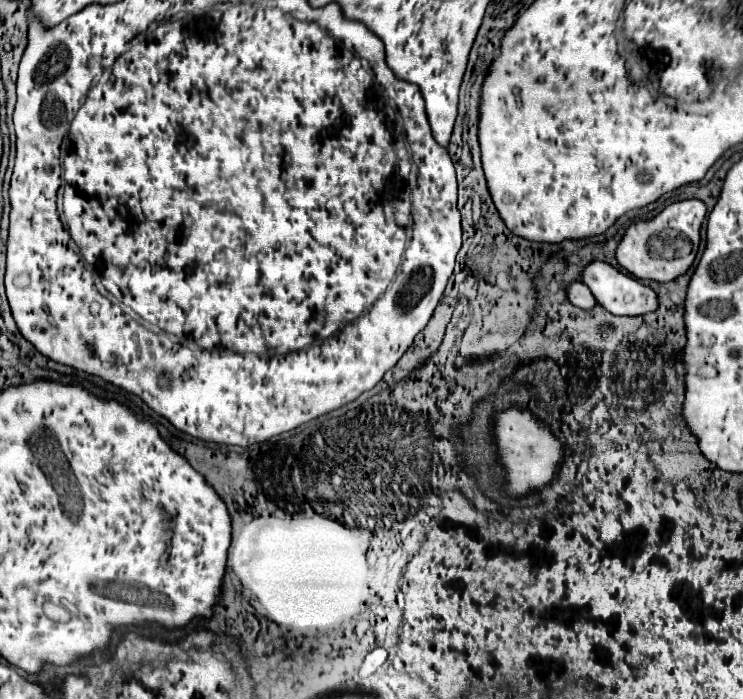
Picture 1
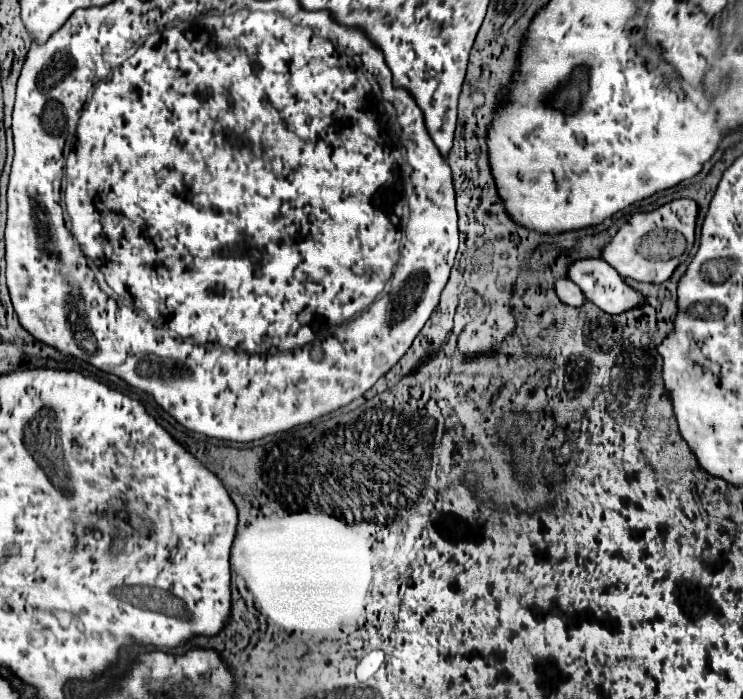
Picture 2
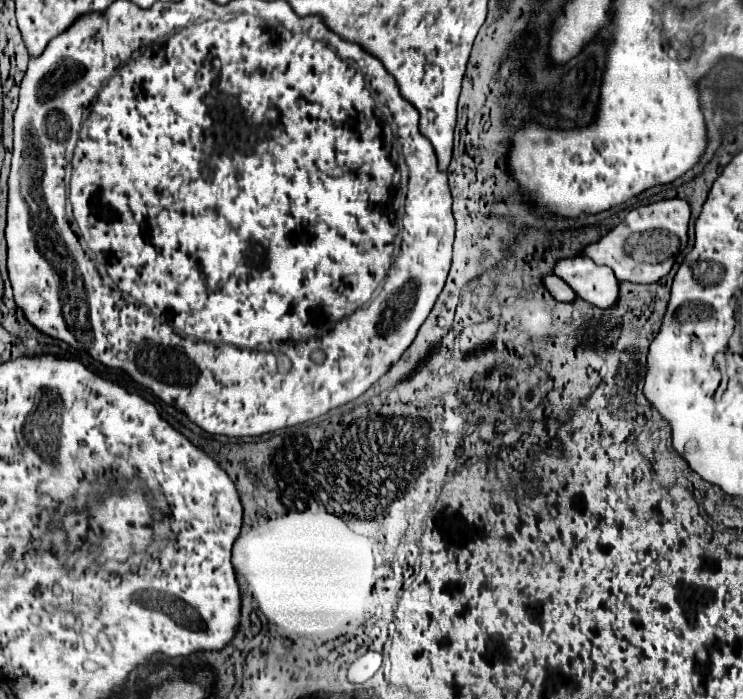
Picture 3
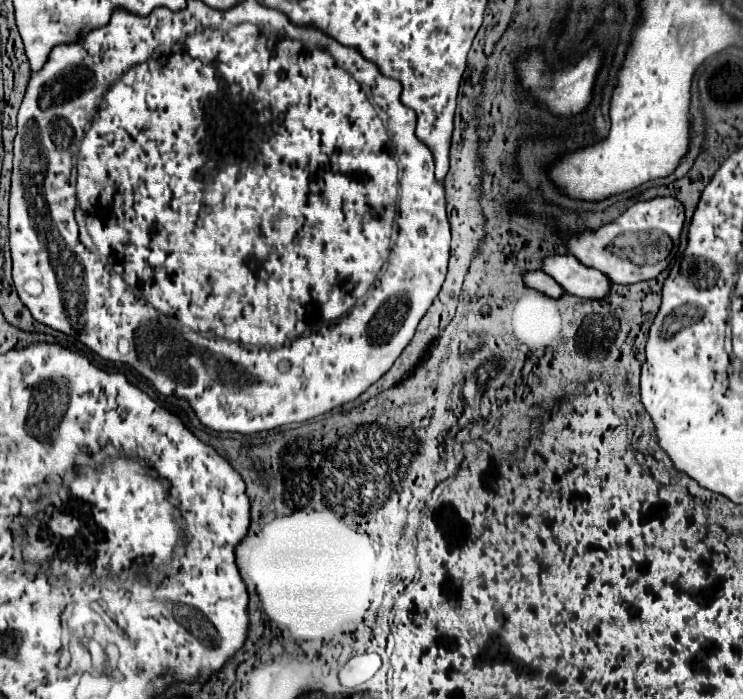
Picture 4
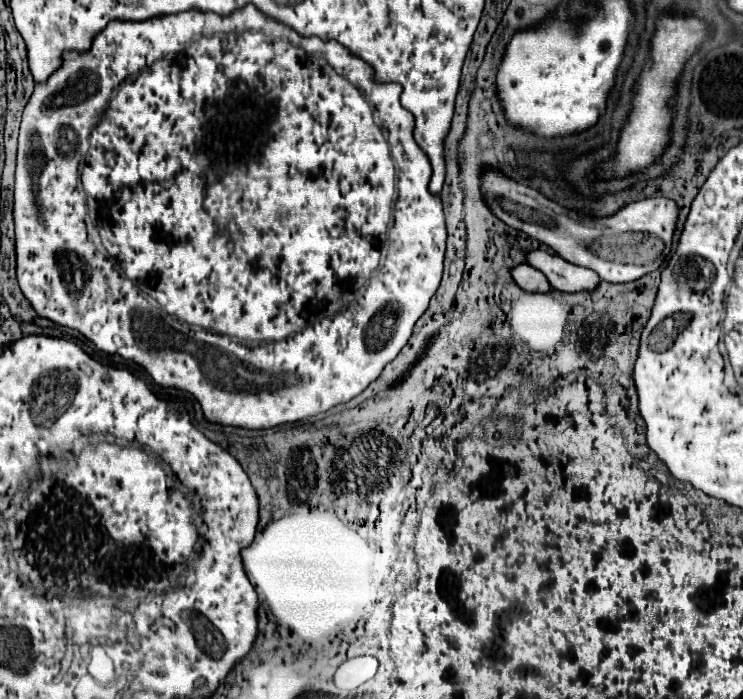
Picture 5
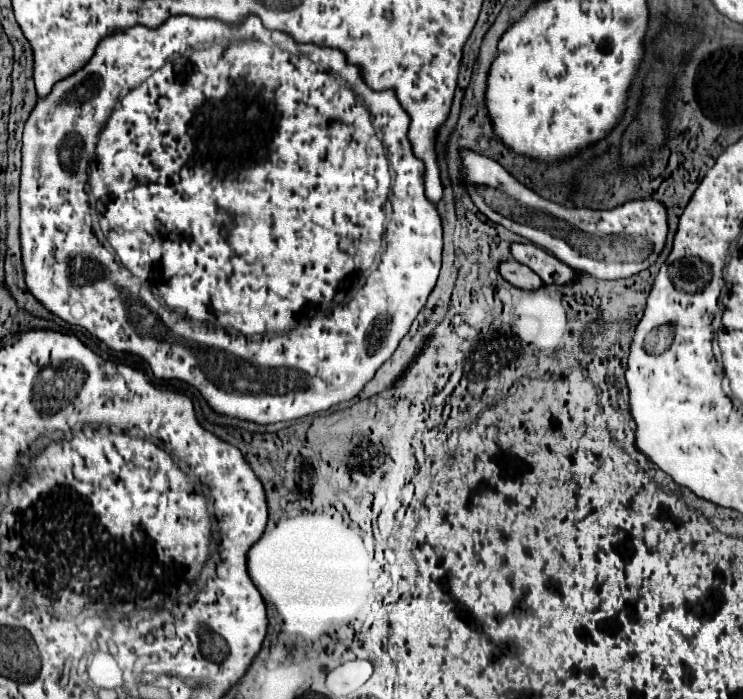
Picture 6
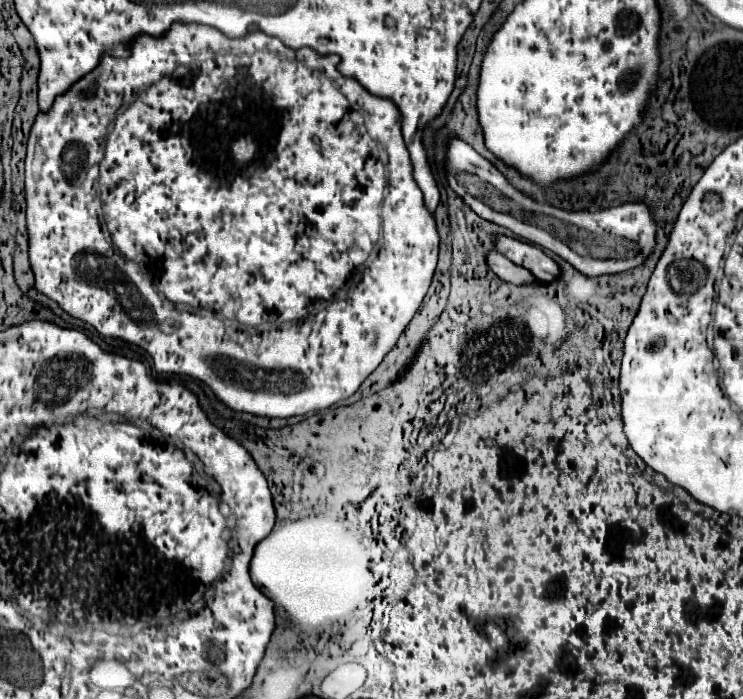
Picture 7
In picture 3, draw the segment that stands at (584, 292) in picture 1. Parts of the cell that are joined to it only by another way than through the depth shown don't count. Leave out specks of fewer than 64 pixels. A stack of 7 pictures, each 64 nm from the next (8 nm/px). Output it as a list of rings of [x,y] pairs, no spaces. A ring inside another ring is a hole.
[[[544,274],[542,276],[542,286],[558,300],[558,302],[572,302],[576,298],[576,294],[572,292],[572,288],[568,288],[568,284],[564,284],[564,280],[560,280],[554,274]]]

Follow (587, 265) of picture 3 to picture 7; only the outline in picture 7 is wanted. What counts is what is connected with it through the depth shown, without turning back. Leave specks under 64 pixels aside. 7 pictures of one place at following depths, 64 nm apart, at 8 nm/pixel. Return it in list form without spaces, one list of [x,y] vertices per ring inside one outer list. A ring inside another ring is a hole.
[[[502,234],[496,236],[496,252],[512,260],[514,264],[528,268],[540,282],[552,282],[560,274],[558,264],[550,256],[546,256],[540,248],[520,238],[510,238]]]

